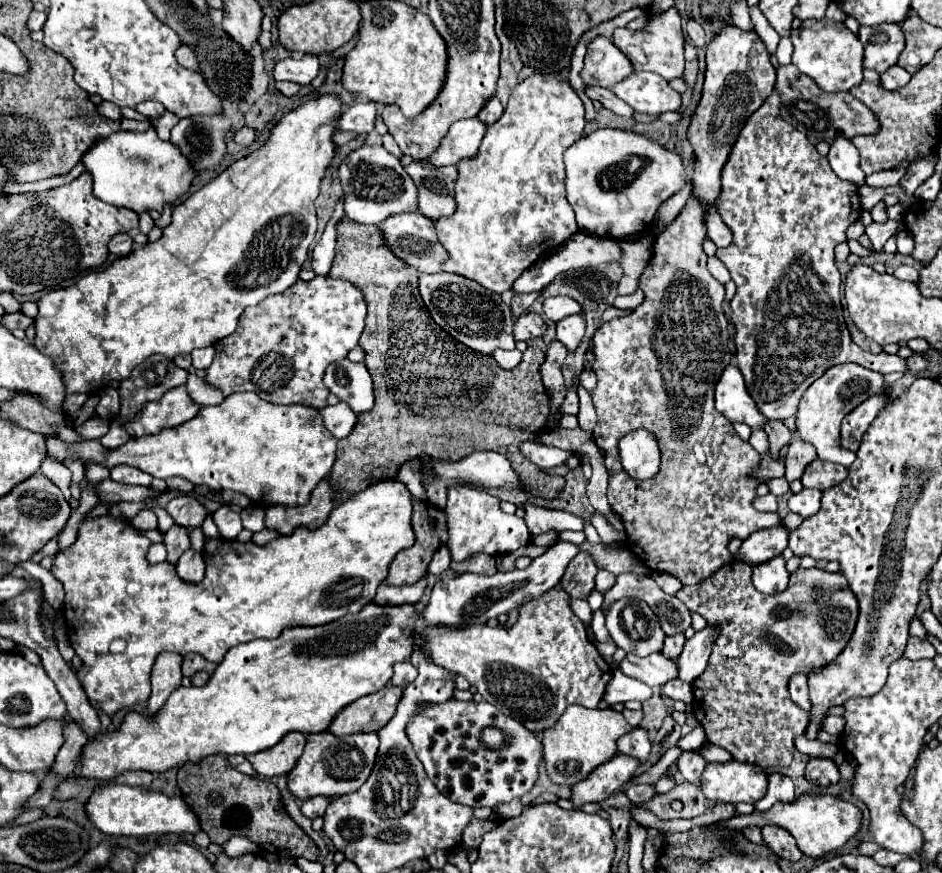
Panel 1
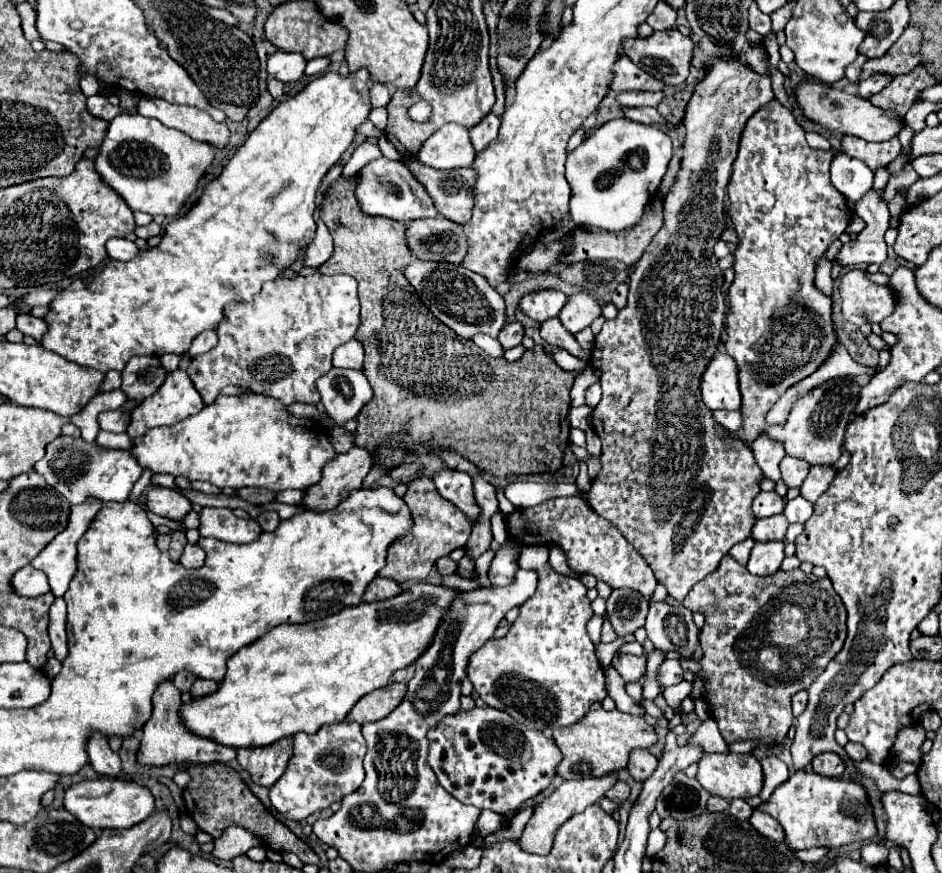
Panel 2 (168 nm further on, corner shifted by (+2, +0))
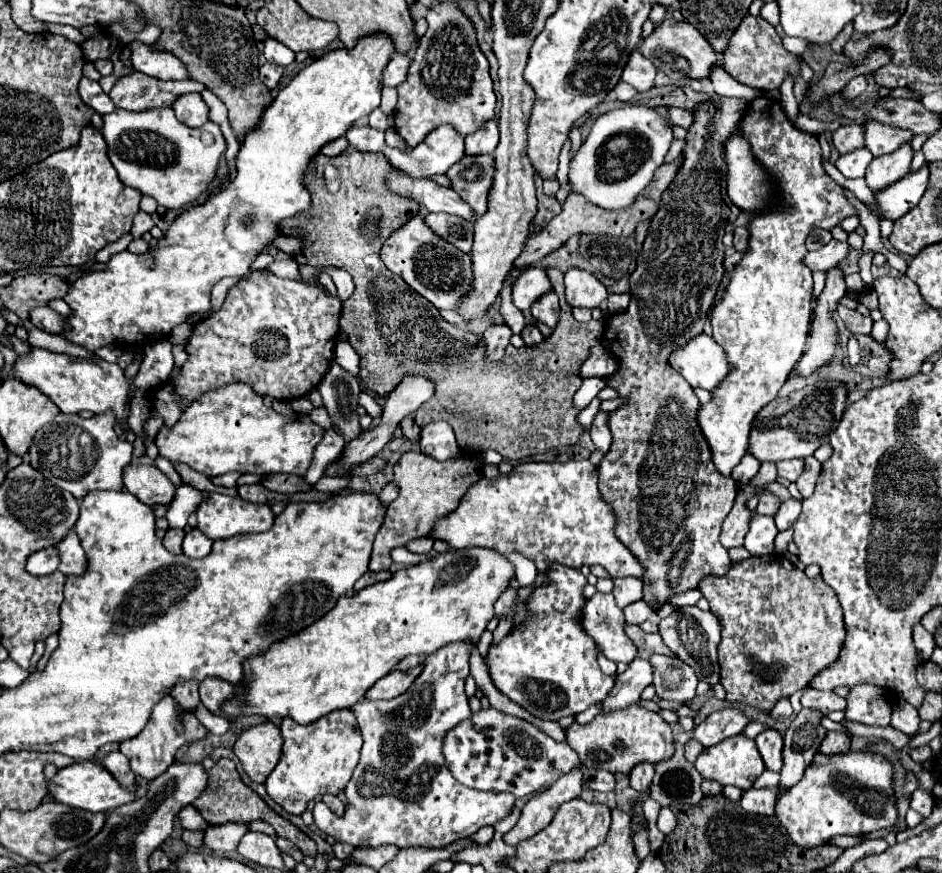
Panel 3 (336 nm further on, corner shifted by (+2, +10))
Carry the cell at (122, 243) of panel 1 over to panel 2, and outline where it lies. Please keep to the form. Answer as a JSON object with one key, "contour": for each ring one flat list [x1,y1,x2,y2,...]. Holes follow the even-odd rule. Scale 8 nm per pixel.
{"contour":[[111,238,107,242,107,252,115,260,133,260,139,254,139,248,127,238]]}

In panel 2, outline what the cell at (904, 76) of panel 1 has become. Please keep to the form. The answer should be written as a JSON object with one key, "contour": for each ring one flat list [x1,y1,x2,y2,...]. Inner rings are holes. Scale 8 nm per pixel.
{"contour":[[869,76,859,82,859,96,869,98,869,96,881,92,889,82,891,82,889,76]]}

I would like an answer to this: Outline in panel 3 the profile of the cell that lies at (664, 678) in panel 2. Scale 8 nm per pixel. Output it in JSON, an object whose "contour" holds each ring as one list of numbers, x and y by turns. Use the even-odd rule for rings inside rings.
{"contour":[[635,658,625,674,617,676,617,682,609,696,603,700,603,710,619,710,639,702,641,692,653,682,653,664,643,658]]}

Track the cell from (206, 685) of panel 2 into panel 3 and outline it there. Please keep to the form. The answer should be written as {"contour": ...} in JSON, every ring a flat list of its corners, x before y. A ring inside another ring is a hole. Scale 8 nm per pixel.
{"contour":[[211,676,211,678,205,678,199,682,199,694,201,694,201,702,205,704,207,710,211,710,217,716,225,716,225,714,221,714,221,702,233,698,235,686,223,678]]}

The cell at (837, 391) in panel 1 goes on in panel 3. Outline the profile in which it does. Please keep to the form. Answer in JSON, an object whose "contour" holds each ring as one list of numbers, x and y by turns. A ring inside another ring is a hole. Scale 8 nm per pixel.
{"contour":[[823,380,805,386,785,398,773,400,753,422,749,436,749,454,759,462,779,462,789,458,807,458,825,444,831,432,837,428,843,412,847,408,847,388,841,380]]}

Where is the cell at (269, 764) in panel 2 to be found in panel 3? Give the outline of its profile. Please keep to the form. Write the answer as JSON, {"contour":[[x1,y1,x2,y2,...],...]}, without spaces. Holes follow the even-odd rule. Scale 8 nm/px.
{"contour":[[263,722,245,730,237,738,233,752,241,760,243,770,253,782,265,782,279,762,281,748,283,736,279,726,275,726,273,722]]}

